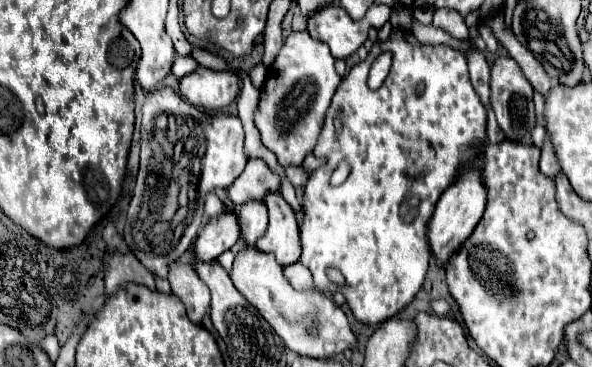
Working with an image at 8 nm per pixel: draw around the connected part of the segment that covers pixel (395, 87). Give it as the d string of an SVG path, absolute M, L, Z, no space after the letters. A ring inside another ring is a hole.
M394 28L386 42L374 42L368 58L348 72L332 98L322 134L314 150L314 156L324 158L326 162L310 174L310 180L304 188L300 262L312 272L316 290L326 292L326 296L342 292L354 318L362 324L382 324L404 310L422 288L428 272L432 254L430 242L426 242L426 224L430 222L430 214L434 214L434 206L442 192L454 182L462 166L470 162L470 158L476 154L474 150L484 142L486 110L470 84L468 60L462 52L446 44L420 44L412 32L402 28ZM382 52L392 52L394 64L384 86L380 90L370 90L366 84L368 70ZM338 110L344 112L344 128L336 136L332 118ZM342 160L350 164L350 176L340 186L330 186L330 176ZM328 268L340 270L344 276L344 288L328 278Z

